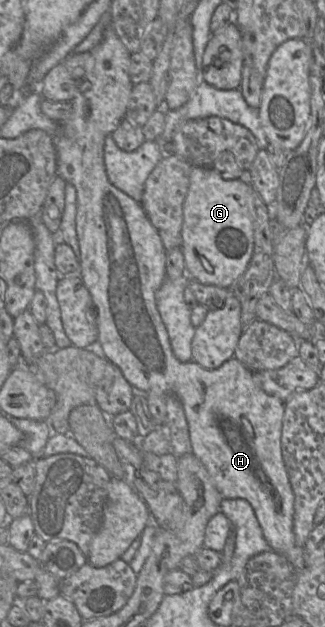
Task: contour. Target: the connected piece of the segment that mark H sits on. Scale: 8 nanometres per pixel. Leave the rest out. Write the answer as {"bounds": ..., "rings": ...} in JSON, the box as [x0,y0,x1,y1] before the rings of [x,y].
{"bounds":[54,26,304,570],"rings":[[[112,26],[107,27],[104,32],[102,41],[90,50],[93,59],[93,68],[91,72],[87,72],[79,82],[79,93],[70,101],[72,104],[72,113],[70,117],[61,123],[61,128],[58,136],[54,139],[56,151],[57,176],[64,179],[67,183],[72,184],[76,189],[77,196],[77,211],[76,211],[76,235],[80,249],[80,266],[78,274],[81,277],[85,287],[90,293],[96,312],[96,325],[98,330],[98,340],[96,349],[111,363],[119,367],[123,376],[129,384],[147,394],[149,391],[154,391],[162,398],[168,394],[174,394],[182,403],[184,414],[189,429],[189,437],[192,446],[192,453],[204,465],[210,478],[212,479],[216,489],[226,499],[245,499],[252,506],[256,518],[260,524],[263,536],[271,550],[283,555],[295,570],[300,570],[304,567],[304,549],[298,547],[295,542],[293,532],[293,513],[294,513],[294,494],[289,482],[289,477],[283,462],[281,450],[281,433],[285,403],[279,398],[267,394],[259,385],[255,372],[244,366],[235,357],[225,361],[216,369],[205,369],[193,360],[188,362],[179,361],[173,354],[167,330],[162,322],[160,313],[157,309],[155,294],[166,279],[166,252],[162,240],[148,219],[141,204],[133,200],[130,196],[116,188],[109,181],[105,164],[104,164],[104,143],[105,138],[111,135],[119,126],[121,121],[126,117],[127,105],[130,94],[133,88],[133,83],[129,75],[130,52],[125,48],[119,37],[116,35]]]}

